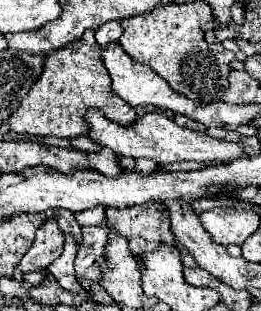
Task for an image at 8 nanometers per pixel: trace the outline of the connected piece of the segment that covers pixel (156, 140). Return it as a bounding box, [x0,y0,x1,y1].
[86,108,244,164]

